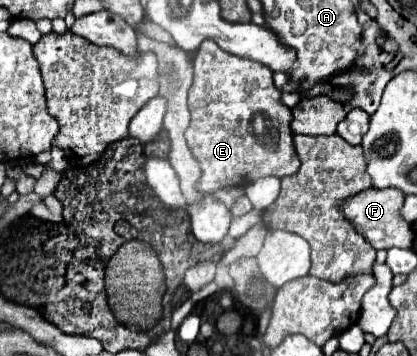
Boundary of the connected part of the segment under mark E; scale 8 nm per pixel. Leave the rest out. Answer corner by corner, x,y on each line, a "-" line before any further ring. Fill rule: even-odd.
205,40
195,54
195,78
189,90
191,124
185,132
187,144
201,166
197,190
211,194
221,186
247,186
249,182
265,176
291,176
299,170
299,158
293,150
291,110
281,102
281,92
273,84
273,72
255,60
233,56
211,40

